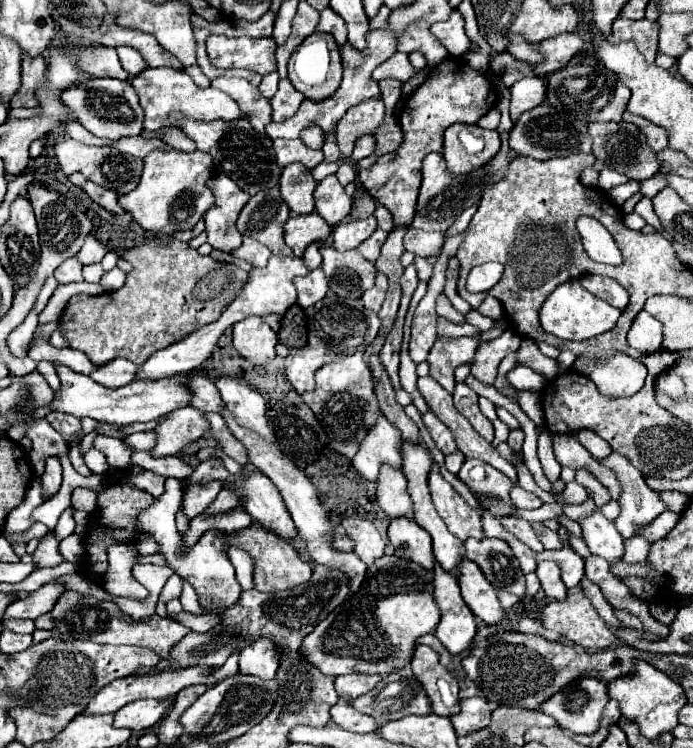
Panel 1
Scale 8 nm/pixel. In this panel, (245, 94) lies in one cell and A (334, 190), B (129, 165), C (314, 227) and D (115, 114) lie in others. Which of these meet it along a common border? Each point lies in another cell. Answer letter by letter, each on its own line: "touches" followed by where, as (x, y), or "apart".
A: apart
B: apart
C: apart
D: apart

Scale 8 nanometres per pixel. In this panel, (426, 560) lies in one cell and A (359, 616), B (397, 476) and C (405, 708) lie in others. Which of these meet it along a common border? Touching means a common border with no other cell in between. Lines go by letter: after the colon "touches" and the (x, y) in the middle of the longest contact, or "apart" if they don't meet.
A: touches (413, 562)
B: touches (402, 516)
C: apart

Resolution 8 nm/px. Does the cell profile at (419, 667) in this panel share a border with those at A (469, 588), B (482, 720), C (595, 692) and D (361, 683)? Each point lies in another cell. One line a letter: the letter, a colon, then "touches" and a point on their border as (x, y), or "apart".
A: apart
B: touches (458, 710)
C: apart
D: apart

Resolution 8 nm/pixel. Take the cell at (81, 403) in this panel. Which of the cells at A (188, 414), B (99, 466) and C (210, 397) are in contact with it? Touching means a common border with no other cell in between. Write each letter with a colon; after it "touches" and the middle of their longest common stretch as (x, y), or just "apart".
A: touches (177, 408)
B: apart
C: touches (189, 389)

